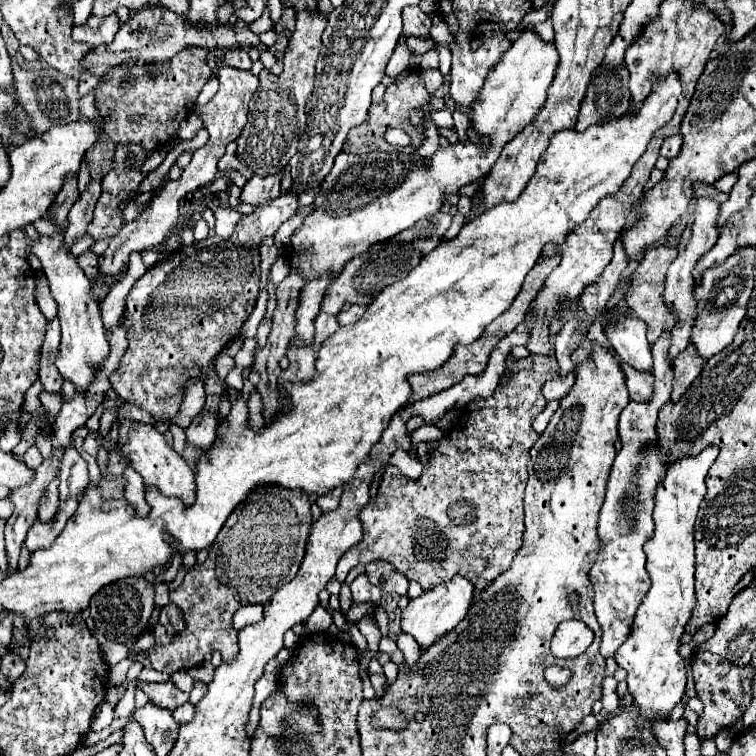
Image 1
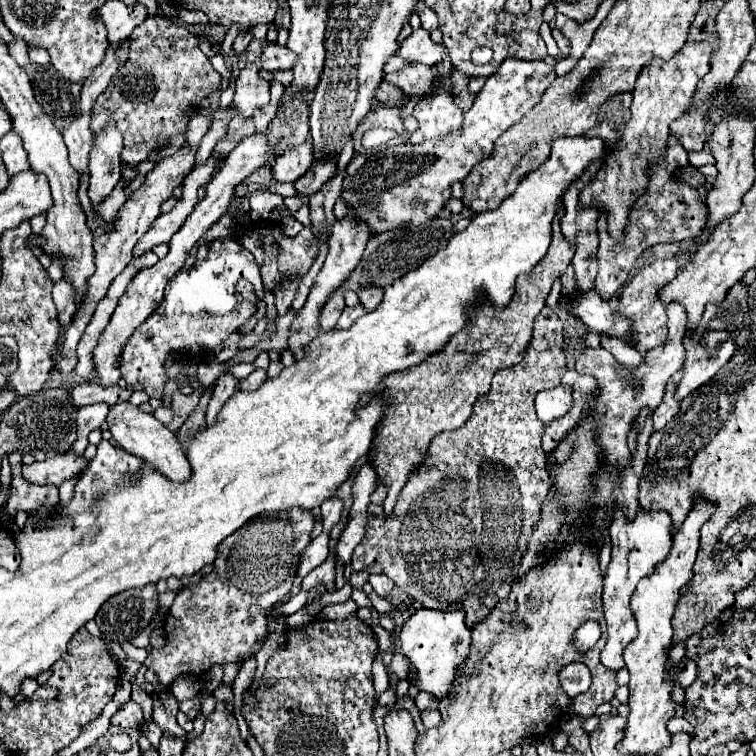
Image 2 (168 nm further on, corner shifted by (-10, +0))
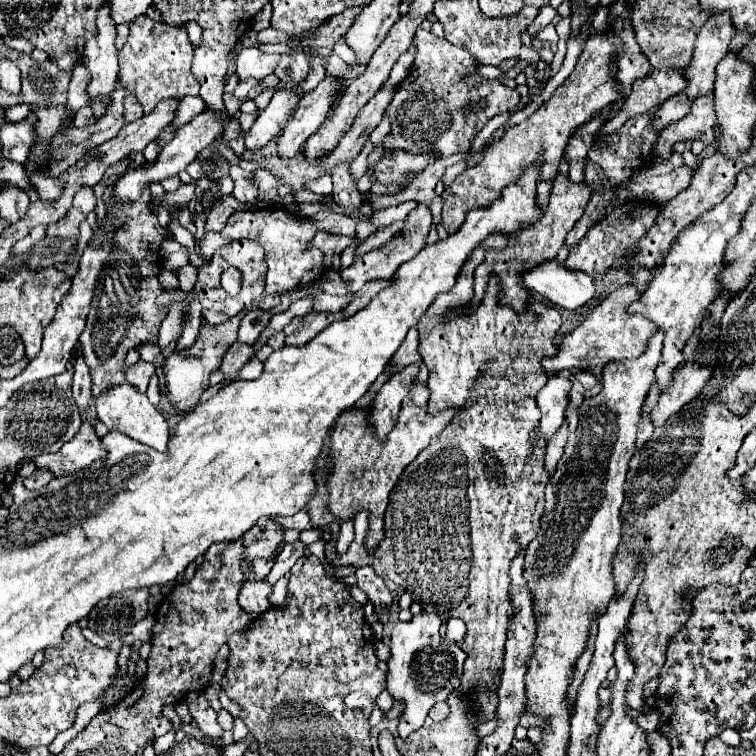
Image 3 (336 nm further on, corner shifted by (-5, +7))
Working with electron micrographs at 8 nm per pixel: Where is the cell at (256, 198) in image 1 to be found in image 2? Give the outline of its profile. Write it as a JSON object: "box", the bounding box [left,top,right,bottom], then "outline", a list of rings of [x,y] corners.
{"box":[270,140,312,184],"outline":[[[306,140],[302,146],[286,150],[282,156],[274,158],[274,164],[270,166],[270,176],[278,184],[296,182],[300,176],[306,174],[306,170],[312,166],[312,144]]]}

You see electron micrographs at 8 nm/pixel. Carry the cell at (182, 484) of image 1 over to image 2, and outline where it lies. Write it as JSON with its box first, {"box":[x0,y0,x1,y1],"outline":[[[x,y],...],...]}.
{"box":[106,402,192,484],"outline":[[[118,402],[110,408],[106,422],[108,422],[108,428],[110,428],[114,440],[118,442],[118,446],[122,446],[126,452],[154,464],[154,468],[158,468],[158,472],[162,472],[162,476],[166,476],[172,482],[184,484],[186,480],[190,480],[192,468],[186,462],[186,454],[184,454],[180,442],[176,440],[176,434],[170,432],[152,414],[142,412],[138,406],[132,406],[130,402]]]}

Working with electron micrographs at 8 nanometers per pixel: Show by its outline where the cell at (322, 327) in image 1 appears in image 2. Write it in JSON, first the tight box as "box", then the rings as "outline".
{"box":[338,306,364,328],"outline":[[[356,306],[356,308],[346,308],[338,320],[338,328],[350,328],[354,324],[356,318],[360,318],[364,314],[364,308],[362,306]]]}

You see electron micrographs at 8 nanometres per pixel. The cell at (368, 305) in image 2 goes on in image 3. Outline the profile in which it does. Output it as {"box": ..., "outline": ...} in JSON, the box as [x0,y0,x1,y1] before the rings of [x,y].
{"box":[341,203,433,293],"outline":[[[419,203],[405,219],[405,227],[399,231],[399,237],[395,237],[395,241],[389,241],[385,245],[381,245],[379,249],[373,249],[371,253],[367,253],[361,261],[353,263],[351,267],[343,269],[341,271],[341,277],[347,285],[347,289],[351,293],[357,293],[367,281],[373,281],[373,279],[391,279],[395,275],[395,271],[401,267],[401,263],[409,261],[411,257],[415,257],[423,247],[425,247],[425,239],[427,239],[427,233],[431,229],[431,223],[433,223],[433,217],[429,213],[429,207],[425,203]]]}

